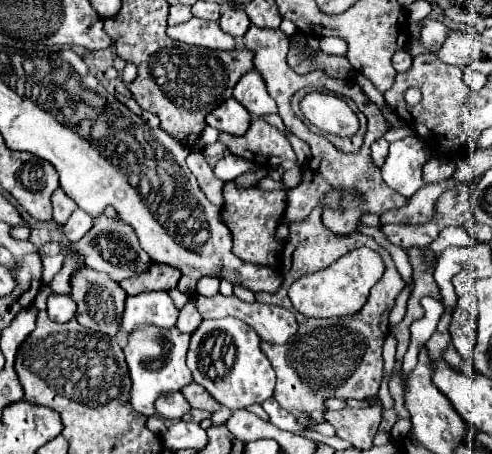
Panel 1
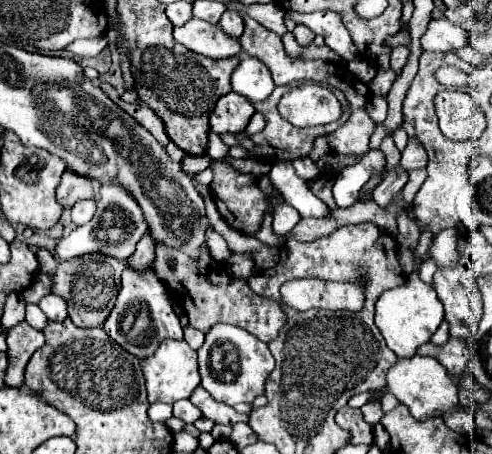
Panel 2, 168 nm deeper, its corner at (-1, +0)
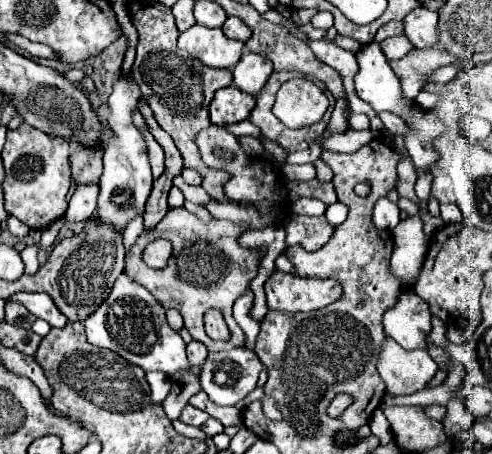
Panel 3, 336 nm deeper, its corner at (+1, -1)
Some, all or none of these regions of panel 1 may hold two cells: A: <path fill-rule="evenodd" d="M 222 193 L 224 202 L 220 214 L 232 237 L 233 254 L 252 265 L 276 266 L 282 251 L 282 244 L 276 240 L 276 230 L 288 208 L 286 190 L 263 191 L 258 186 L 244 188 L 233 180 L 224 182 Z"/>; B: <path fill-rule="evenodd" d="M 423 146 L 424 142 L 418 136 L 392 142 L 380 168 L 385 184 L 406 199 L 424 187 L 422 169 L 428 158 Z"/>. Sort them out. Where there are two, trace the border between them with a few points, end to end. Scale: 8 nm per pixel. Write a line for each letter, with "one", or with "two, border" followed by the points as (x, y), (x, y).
A: one
B: one

